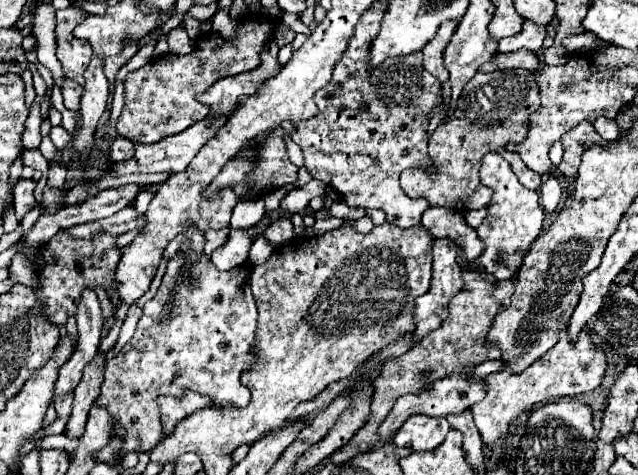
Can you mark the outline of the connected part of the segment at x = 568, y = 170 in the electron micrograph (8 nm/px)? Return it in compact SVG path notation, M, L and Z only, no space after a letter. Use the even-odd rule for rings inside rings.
M585 121L573 127L567 135L563 135L561 143L563 143L565 153L563 153L563 161L555 169L560 177L567 181L567 193L571 193L571 185L575 181L575 173L581 163L583 151L587 151L591 145L605 145L605 139L601 139L597 131L593 129L593 125Z

